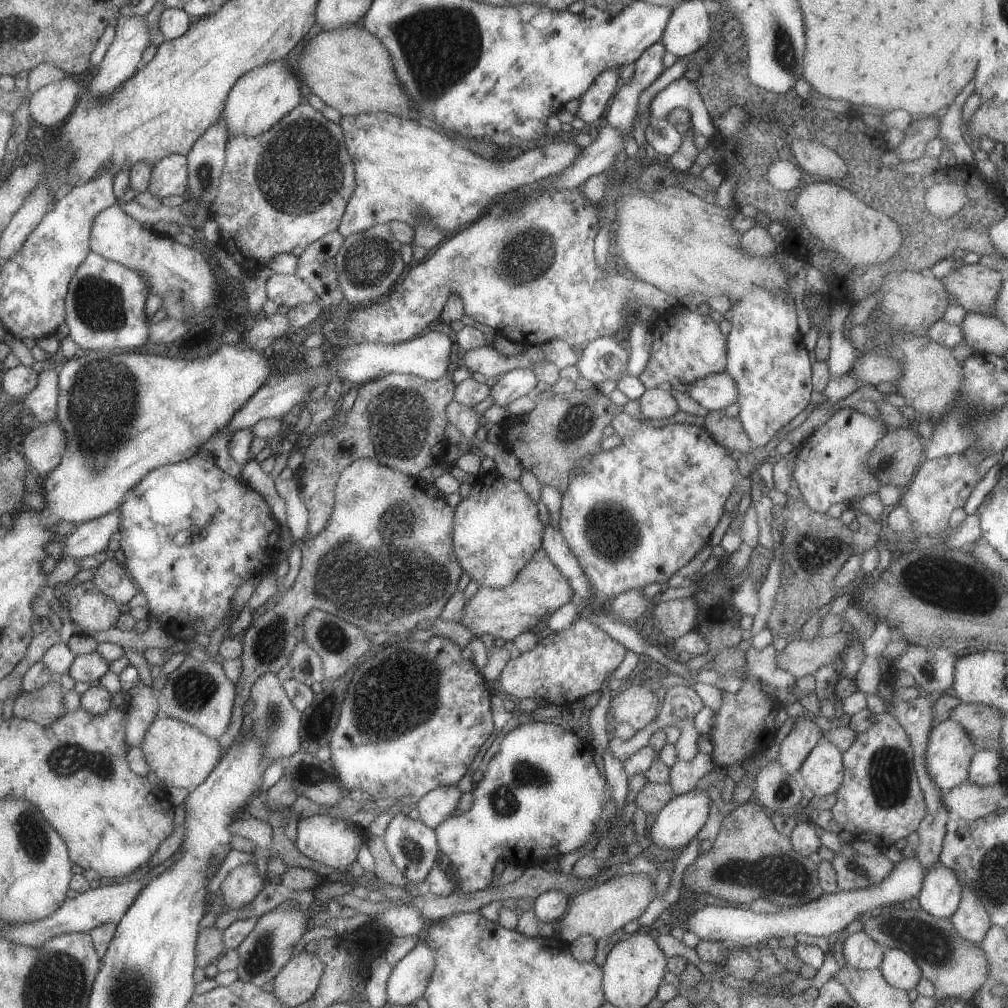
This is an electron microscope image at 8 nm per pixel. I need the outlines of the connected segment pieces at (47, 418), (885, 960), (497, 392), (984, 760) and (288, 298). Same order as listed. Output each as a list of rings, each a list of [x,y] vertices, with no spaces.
[[[52,368],[38,374],[36,388],[23,398],[25,407],[31,410],[36,424],[47,424],[57,418],[57,386],[58,377]]]
[[[900,948],[885,949],[880,962],[880,973],[892,987],[909,991],[922,977],[917,963]]]
[[[514,369],[505,372],[490,382],[490,396],[493,405],[506,407],[511,401],[535,392],[537,378],[531,369]]]
[[[976,750],[969,763],[967,781],[986,787],[999,782],[1004,772],[1003,758],[996,750]]]
[[[274,273],[265,282],[267,299],[278,306],[291,309],[299,304],[321,305],[319,296],[301,280],[294,275],[283,275]]]

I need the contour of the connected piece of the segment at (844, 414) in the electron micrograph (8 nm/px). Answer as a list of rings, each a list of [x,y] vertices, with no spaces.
[[[845,407],[837,410],[825,424],[819,426],[815,432],[805,438],[796,447],[791,478],[793,484],[799,489],[806,506],[817,513],[825,513],[833,504],[848,504],[857,498],[863,498],[878,491],[883,485],[873,476],[873,472],[869,472],[867,458],[869,458],[875,442],[879,438],[883,438],[885,432],[888,432],[888,430],[883,422],[877,422],[877,420],[865,416],[865,414],[856,412],[851,407]]]

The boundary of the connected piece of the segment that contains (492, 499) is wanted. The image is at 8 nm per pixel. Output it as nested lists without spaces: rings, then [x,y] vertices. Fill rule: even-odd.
[[[497,471],[478,473],[471,492],[465,498],[460,498],[454,507],[453,530],[451,530],[451,546],[460,570],[475,580],[479,586],[502,588],[515,580],[515,574],[531,560],[531,556],[542,549],[543,524],[537,518],[536,504],[519,486],[518,480],[503,478]]]

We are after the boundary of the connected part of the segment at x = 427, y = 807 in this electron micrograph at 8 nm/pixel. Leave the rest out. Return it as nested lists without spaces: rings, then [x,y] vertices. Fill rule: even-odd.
[[[456,785],[439,786],[419,798],[417,804],[418,820],[423,826],[435,829],[443,820],[451,816],[462,796]]]

